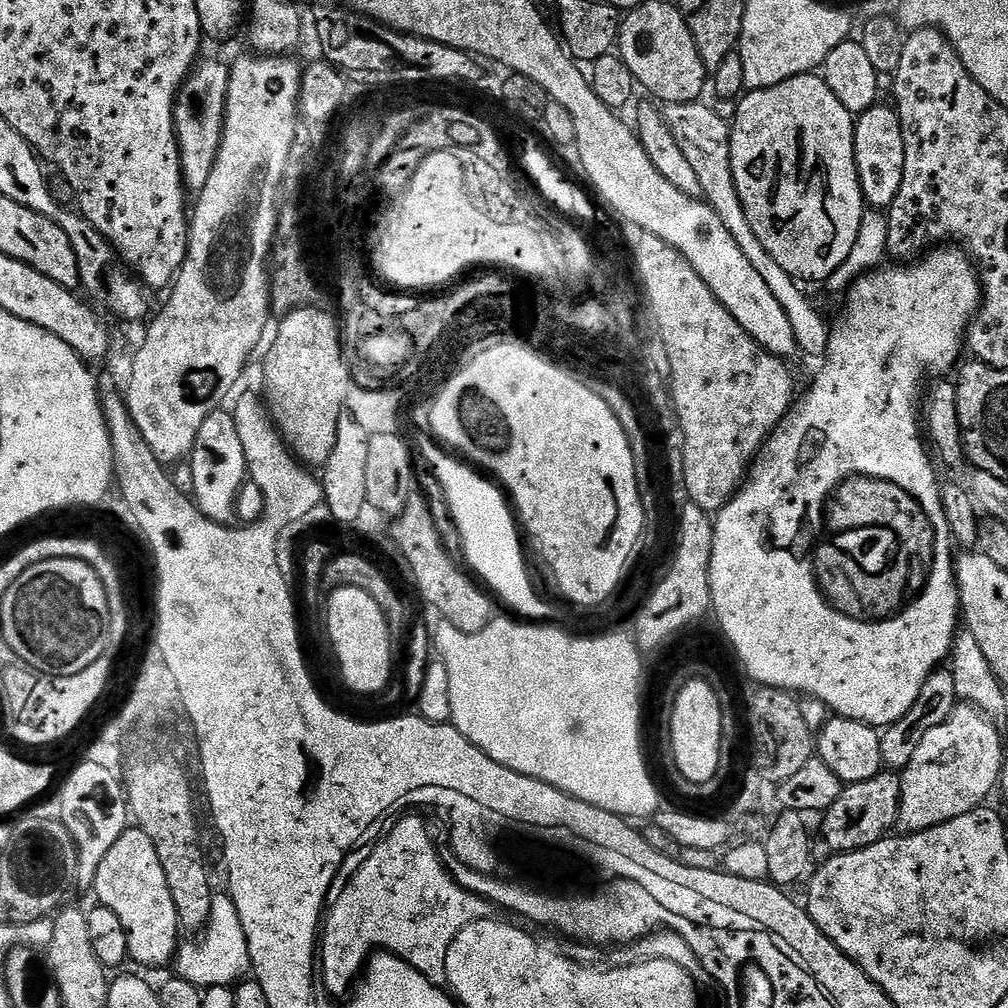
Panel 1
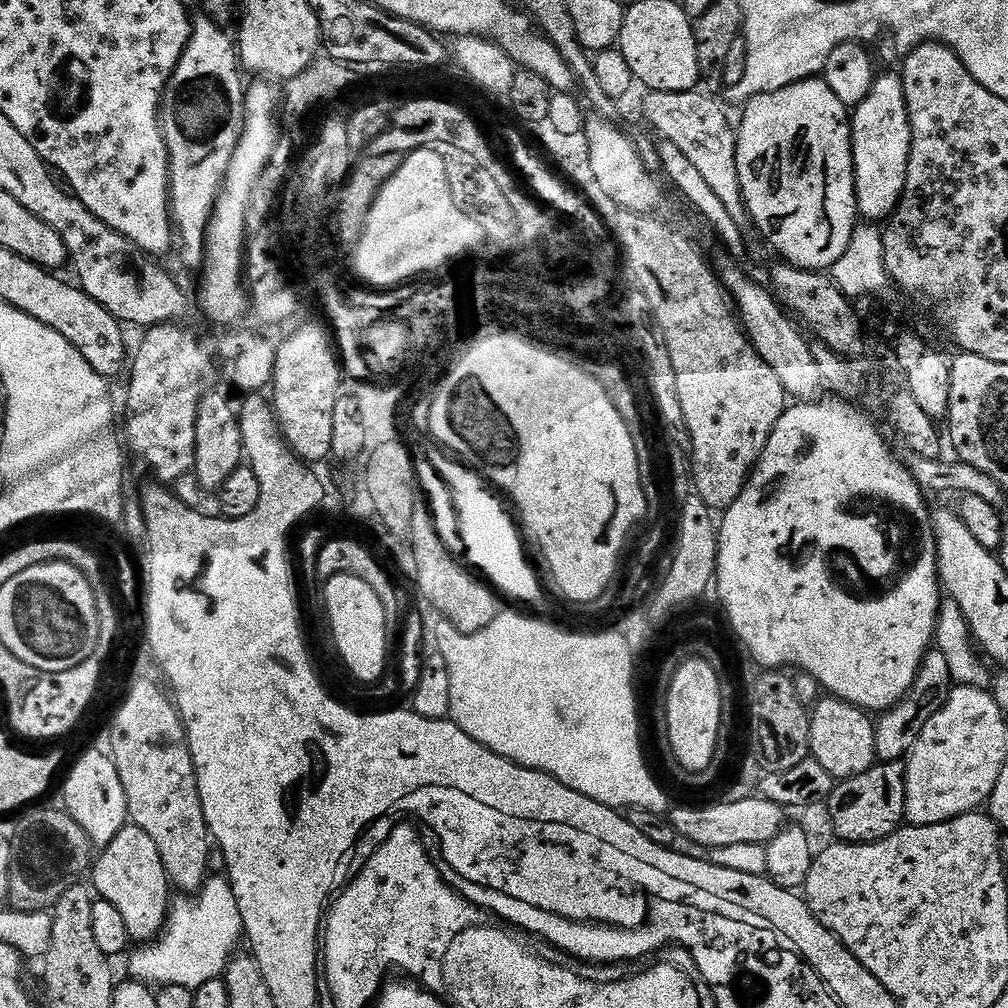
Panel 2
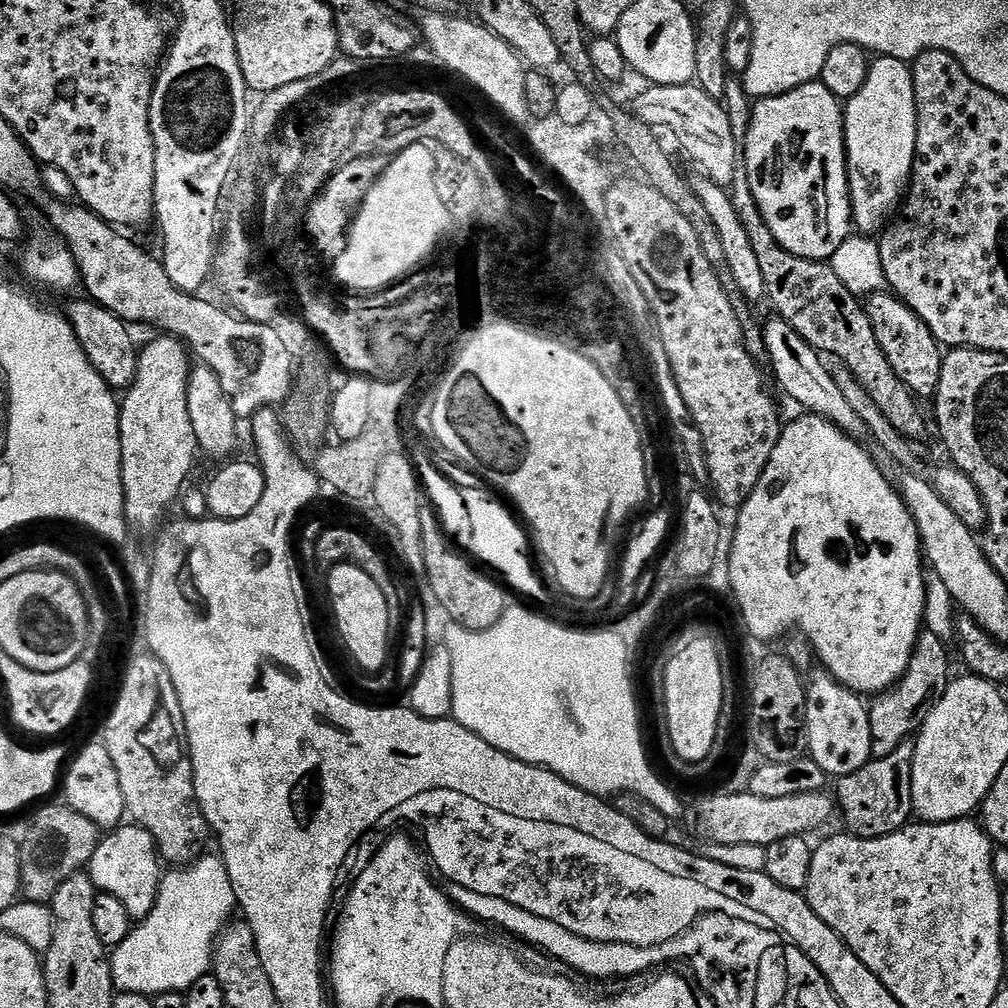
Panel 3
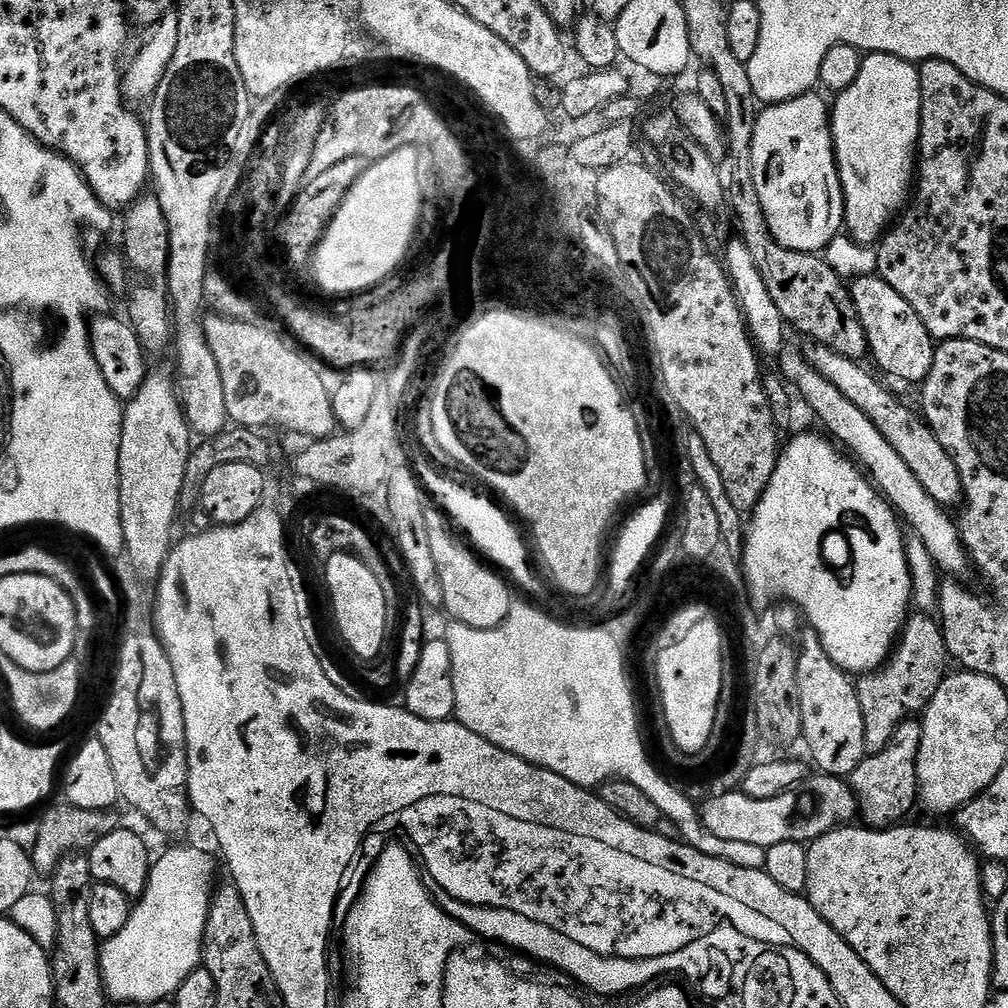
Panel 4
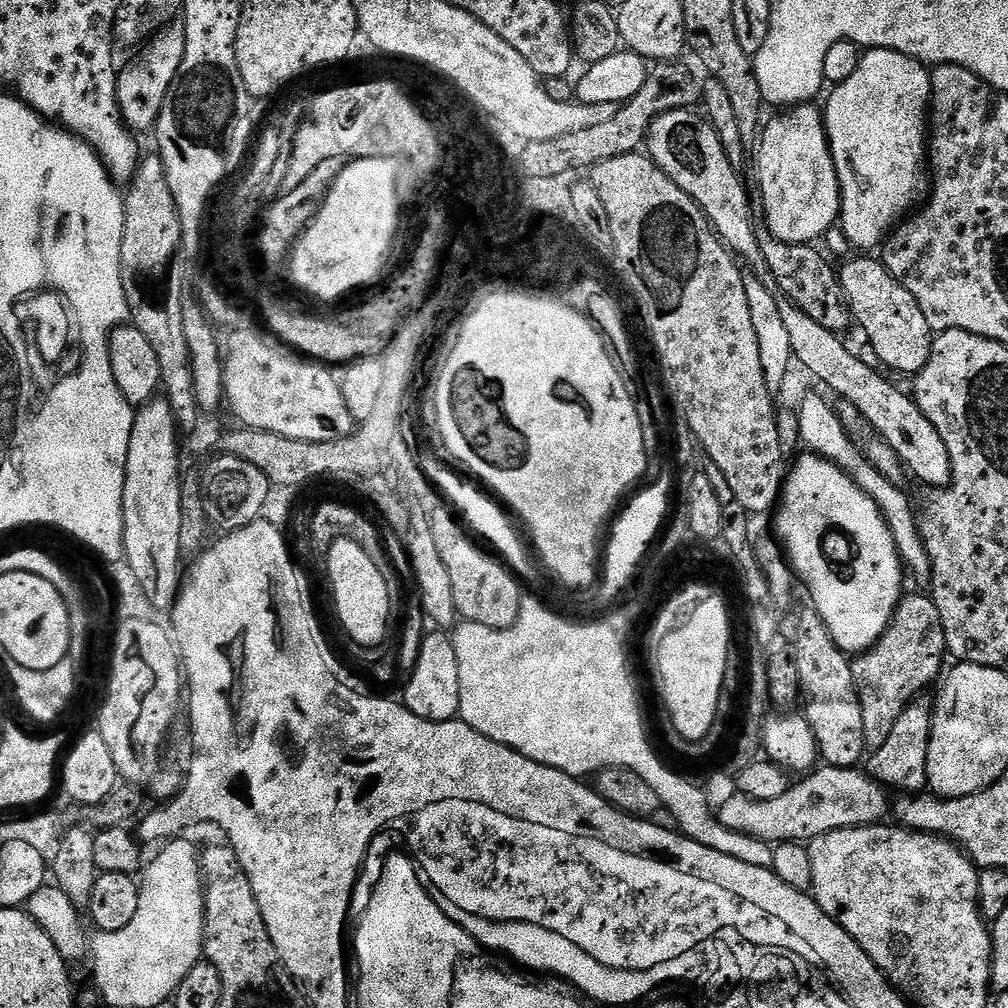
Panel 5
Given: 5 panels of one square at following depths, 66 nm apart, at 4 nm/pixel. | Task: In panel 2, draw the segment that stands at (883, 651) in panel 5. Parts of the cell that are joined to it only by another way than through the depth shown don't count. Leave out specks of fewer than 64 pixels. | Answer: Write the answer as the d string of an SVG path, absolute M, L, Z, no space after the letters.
M929 650L924 656L922 666L912 683L912 689L887 712L875 721L874 750L876 759L881 764L894 764L903 761L912 751L914 742L922 738L922 730L926 730L926 722L946 706L948 695L951 694L954 681L950 674L950 666L946 662L946 654L938 650Z

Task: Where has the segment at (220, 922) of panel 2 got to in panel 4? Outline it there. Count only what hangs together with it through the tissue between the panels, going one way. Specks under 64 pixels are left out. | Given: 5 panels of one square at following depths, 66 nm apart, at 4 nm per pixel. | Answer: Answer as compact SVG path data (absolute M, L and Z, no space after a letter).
M172 848L157 864L155 861L151 865L148 873L148 885L144 888L143 896L135 901L132 913L130 914L130 922L126 922L122 934L116 934L114 938L103 941L100 949L100 973L104 979L104 990L109 1001L117 1000L120 1004L145 1004L145 1006L151 1006L154 1003L158 1003L159 1000L175 997L176 991L182 986L182 982L186 982L186 978L190 978L192 971L201 967L204 954L204 931L208 925L208 912L212 909L214 899L212 883L215 880L216 864L200 848Z

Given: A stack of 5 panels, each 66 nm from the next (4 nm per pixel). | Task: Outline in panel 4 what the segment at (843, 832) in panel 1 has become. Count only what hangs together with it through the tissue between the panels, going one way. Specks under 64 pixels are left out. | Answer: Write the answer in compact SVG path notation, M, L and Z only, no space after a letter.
M919 719L903 720L898 726L898 730L894 730L894 738L890 738L886 750L882 750L873 756L865 755L863 762L852 771L850 783L852 793L856 795L858 801L858 816L867 827L873 830L883 830L899 825L903 821L900 819L903 816L910 815L912 807L917 807L916 767L918 766L918 750L922 746L923 729L924 725Z

